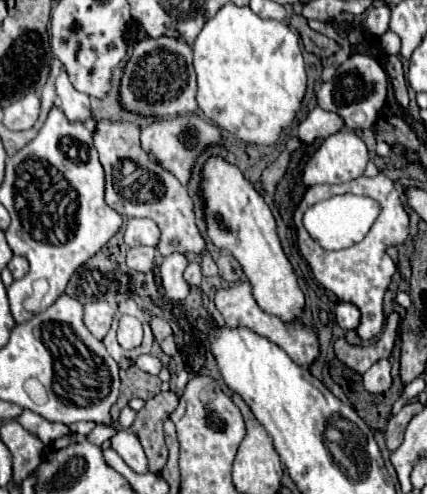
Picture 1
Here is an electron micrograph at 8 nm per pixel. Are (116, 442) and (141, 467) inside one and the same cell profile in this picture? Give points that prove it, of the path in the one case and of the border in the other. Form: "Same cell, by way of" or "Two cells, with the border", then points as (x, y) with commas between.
Same cell, by way of (140, 457)

